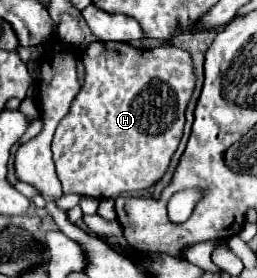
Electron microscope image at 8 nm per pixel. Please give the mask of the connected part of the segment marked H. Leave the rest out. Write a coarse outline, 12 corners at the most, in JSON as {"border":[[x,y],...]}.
{"border":[[96,41],[52,143],[62,191],[154,185],[192,55]]}

